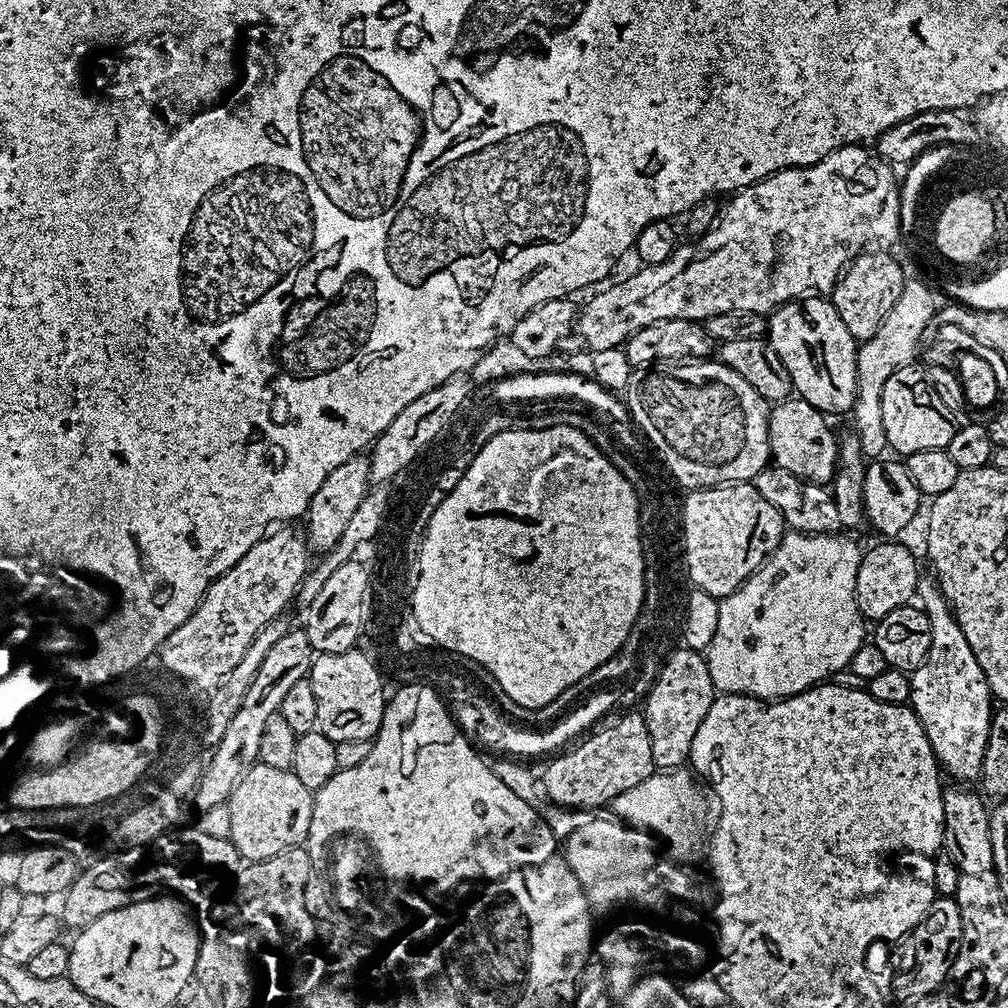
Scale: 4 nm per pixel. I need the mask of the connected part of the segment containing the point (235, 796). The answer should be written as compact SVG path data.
M257 762L236 783L226 801L230 810L228 839L248 862L274 858L282 850L303 845L310 830L313 799L313 789L302 786L291 770L274 770L274 766Z

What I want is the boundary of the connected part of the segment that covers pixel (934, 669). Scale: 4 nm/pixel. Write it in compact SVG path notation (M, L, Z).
M921 579L918 604L930 618L930 650L922 666L911 673L910 707L920 719L941 769L947 775L949 772L956 782L979 781L984 771L984 755L992 725L992 690L982 666L978 666L974 650L970 650L970 642L966 642L966 636L962 634L935 579Z

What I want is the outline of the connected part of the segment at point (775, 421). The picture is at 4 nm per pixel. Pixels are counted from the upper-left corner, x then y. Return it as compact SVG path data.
M799 398L779 401L768 413L768 447L775 467L785 468L811 484L827 485L836 474L838 436L824 420L825 413L810 406L810 402Z

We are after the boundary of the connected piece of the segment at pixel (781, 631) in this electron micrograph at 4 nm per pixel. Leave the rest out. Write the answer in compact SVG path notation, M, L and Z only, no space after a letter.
M789 531L780 540L780 544L772 551L771 556L764 561L755 574L749 578L752 586L752 606L754 608L742 608L742 596L737 592L732 592L720 600L720 613L718 614L718 630L714 634L712 644L706 649L706 659L712 684L721 693L738 692L742 686L746 686L746 696L754 696L762 700L773 701L785 696L797 696L799 692L804 692L821 682L827 681L835 672L840 672L851 665L854 654L860 649L860 645L865 643L864 624L865 617L860 614L860 607L856 601L856 579L858 578L858 566L862 548L859 548L852 540L847 540L844 534L829 534L826 536L809 536L806 532Z

